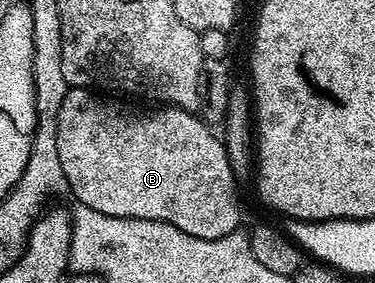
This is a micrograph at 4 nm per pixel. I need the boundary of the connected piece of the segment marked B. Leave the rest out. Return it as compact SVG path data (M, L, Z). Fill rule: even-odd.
M68 87L65 102L61 102L61 110L57 110L57 154L61 158L61 170L67 179L67 188L76 196L79 204L89 206L93 210L101 210L101 214L124 216L125 218L141 218L142 220L160 220L177 226L185 234L193 238L221 238L225 234L236 231L239 224L239 196L235 193L237 181L231 163L227 157L227 146L222 139L214 136L212 129L196 113L186 112L170 106L160 107L159 112L138 112L127 104L118 104L115 98L104 98L96 94L90 87Z

